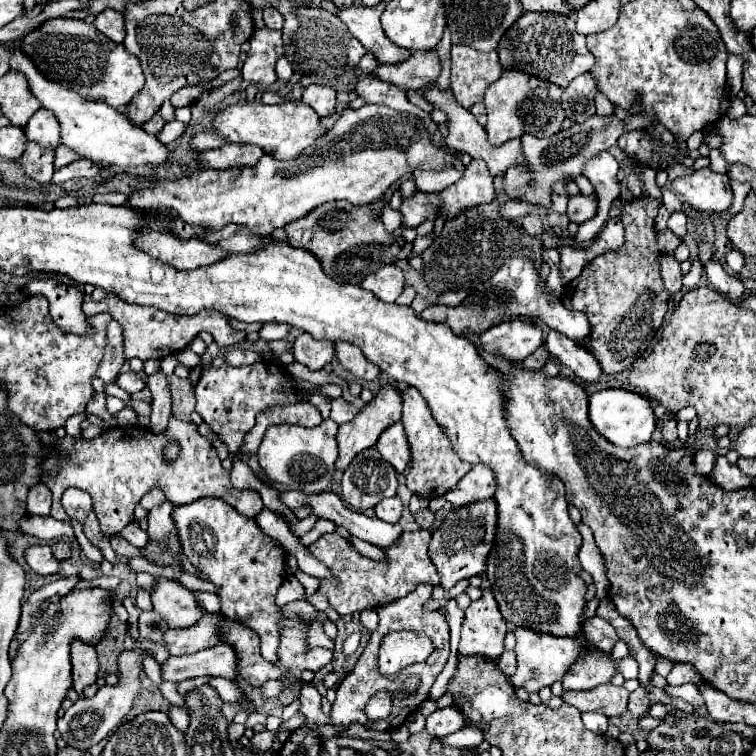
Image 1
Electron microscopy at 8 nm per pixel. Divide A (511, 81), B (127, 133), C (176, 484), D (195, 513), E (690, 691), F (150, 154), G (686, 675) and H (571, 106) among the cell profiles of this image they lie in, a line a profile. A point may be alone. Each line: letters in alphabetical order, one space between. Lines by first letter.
A
B F
C
D
E
G
H

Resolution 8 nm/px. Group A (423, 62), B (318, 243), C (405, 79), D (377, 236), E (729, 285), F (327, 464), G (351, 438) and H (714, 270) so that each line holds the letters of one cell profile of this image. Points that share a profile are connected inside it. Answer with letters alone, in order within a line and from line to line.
A C
B D
E H
F
G

